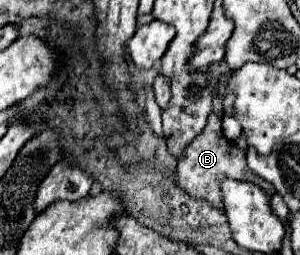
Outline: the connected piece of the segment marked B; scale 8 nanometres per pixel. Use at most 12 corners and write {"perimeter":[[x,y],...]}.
{"perimeter":[[223,108],[185,148],[177,182],[223,208],[219,178],[273,184],[247,166],[245,152],[221,132]]}

